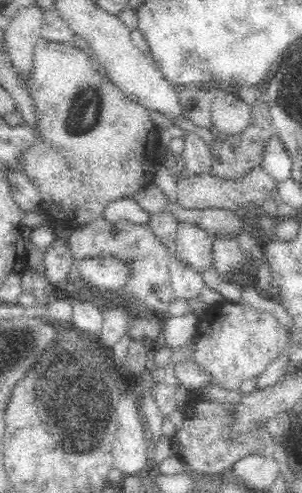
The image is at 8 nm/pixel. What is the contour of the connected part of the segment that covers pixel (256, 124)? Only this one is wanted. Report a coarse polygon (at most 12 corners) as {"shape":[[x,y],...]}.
{"shape":[[250,104],[249,123],[213,132],[209,175],[237,181],[261,163],[275,132],[269,106]]}

